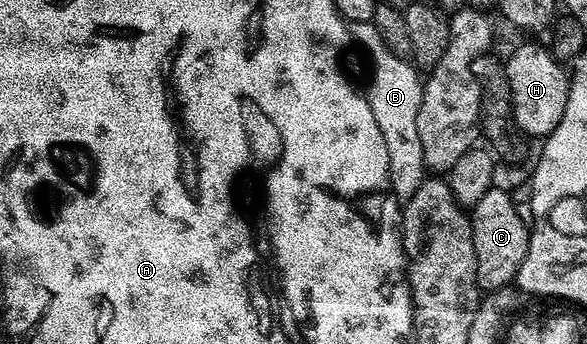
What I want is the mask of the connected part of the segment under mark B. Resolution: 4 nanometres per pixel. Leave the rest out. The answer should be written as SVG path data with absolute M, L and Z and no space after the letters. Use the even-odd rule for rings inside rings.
M372 21L353 24L352 39L355 44L359 43L370 54L370 84L364 87L364 94L376 117L376 125L380 125L384 145L388 145L391 180L397 186L399 183L404 189L403 192L415 191L424 178L420 133L416 133L416 113L420 113L420 101L424 86L420 75L418 79L419 68L403 56L393 55L388 49L388 45L384 45L384 41Z

